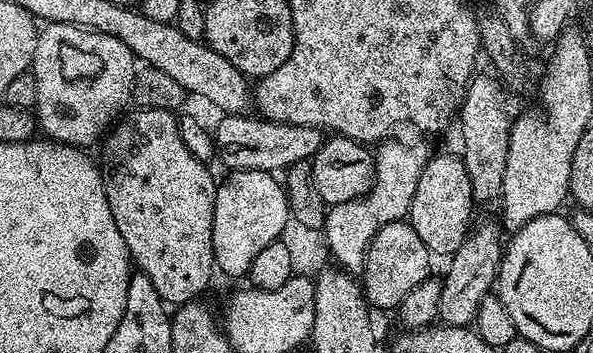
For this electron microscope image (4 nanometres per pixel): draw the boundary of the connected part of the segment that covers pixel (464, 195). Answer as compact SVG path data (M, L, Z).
M431 155L430 161L420 174L420 182L416 186L416 195L412 197L412 206L408 222L416 234L420 234L420 242L435 257L449 258L456 250L460 250L460 242L464 242L466 233L472 227L470 215L474 212L476 201L472 194L472 182L468 178L466 163L461 155Z

